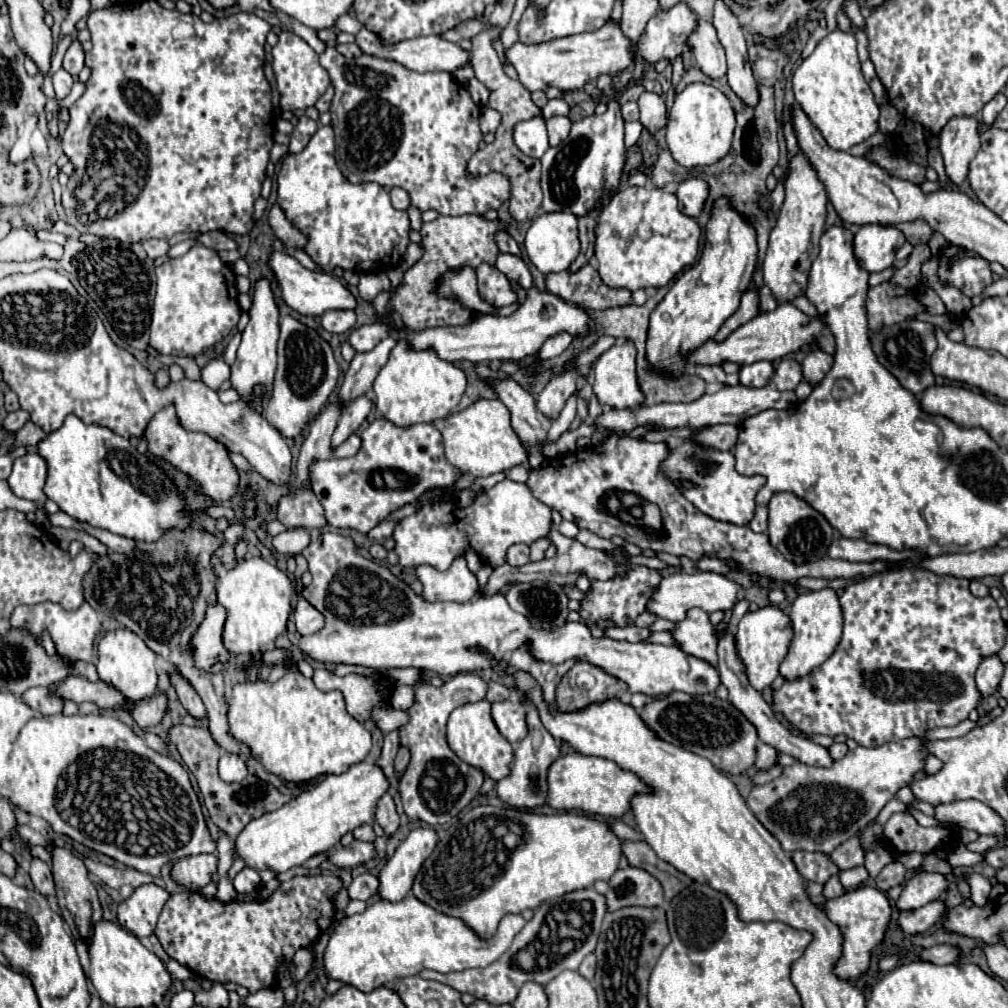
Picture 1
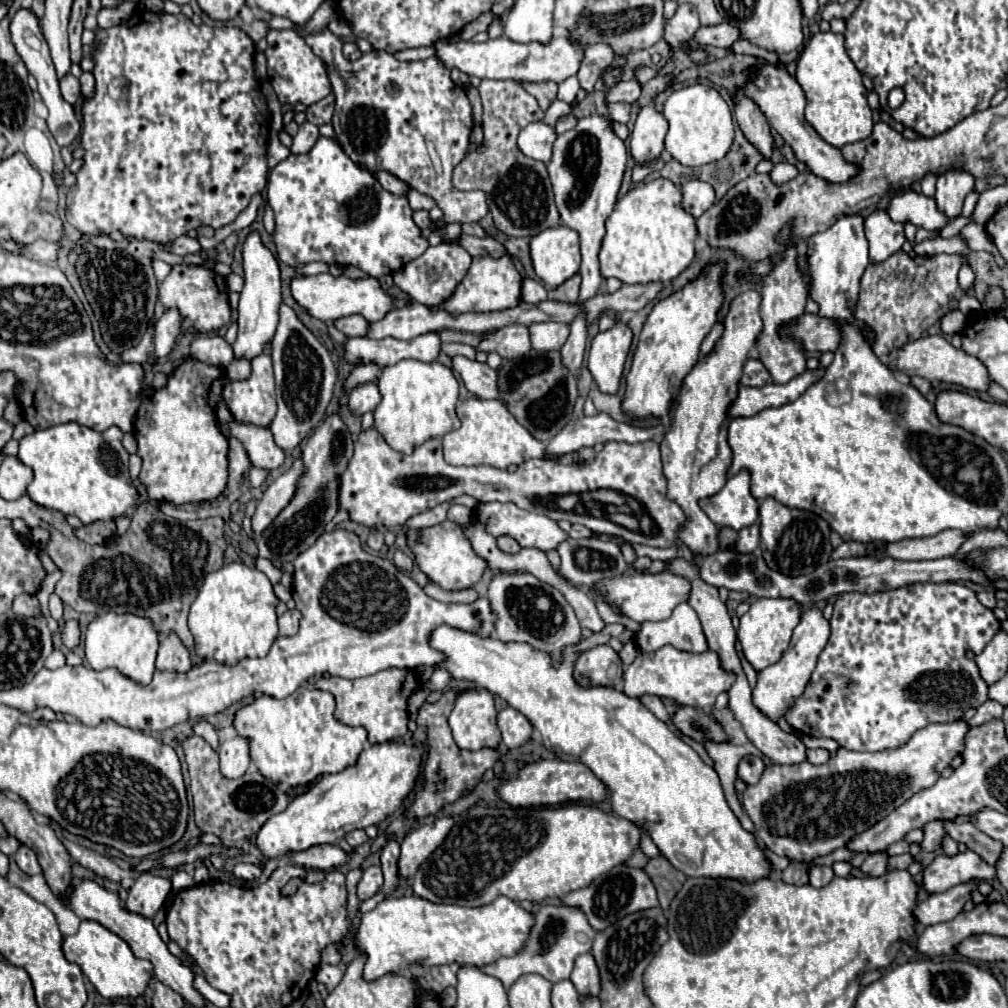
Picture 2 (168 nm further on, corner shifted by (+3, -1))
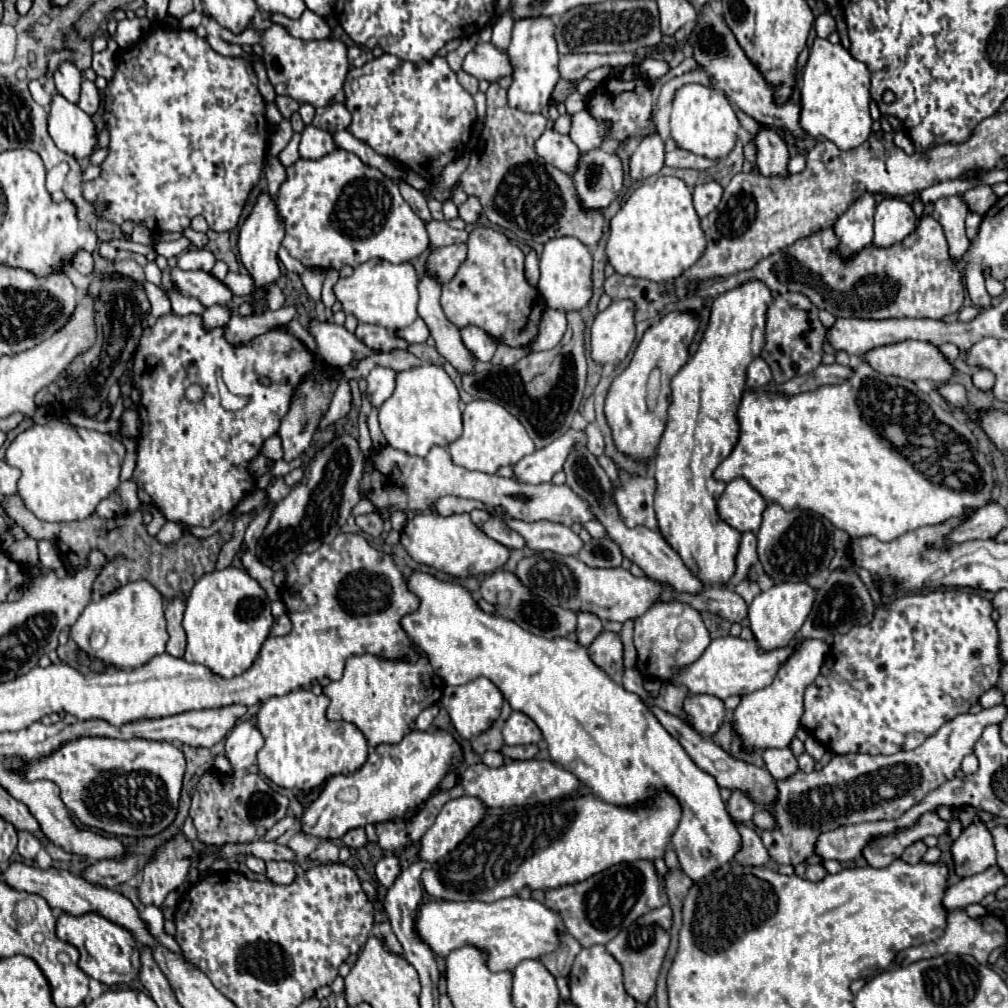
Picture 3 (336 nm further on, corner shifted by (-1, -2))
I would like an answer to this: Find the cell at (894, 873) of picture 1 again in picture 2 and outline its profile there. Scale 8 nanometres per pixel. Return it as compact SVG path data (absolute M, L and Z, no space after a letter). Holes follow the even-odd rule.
M910 854L890 856L888 858L888 870L906 870L910 866L910 862L914 862L914 858Z

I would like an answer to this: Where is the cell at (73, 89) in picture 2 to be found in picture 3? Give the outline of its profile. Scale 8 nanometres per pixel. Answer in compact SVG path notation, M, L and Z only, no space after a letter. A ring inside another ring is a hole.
M92 81L82 83L82 93L80 93L78 107L88 115L94 115L98 111L98 107L100 107L100 91Z

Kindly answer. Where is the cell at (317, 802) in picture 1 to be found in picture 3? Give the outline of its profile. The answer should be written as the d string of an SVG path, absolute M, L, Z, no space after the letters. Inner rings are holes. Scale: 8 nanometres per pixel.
M444 729L410 731L396 745L378 745L372 749L360 771L346 777L334 775L326 781L326 787L318 799L304 809L302 831L312 837L336 839L348 829L392 821L426 801L438 789L440 781L450 771L458 769L460 761L462 747L456 743L454 735Z

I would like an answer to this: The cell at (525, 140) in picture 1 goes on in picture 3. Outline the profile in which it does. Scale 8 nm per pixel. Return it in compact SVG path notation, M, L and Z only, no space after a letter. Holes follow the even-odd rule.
M546 129L542 133L542 137L536 141L536 153L568 175L574 173L574 167L578 167L578 159L582 155L568 135L560 135L554 129Z

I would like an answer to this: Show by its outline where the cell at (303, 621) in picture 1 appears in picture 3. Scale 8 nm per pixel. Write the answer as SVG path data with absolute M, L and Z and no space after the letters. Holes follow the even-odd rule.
M284 613L284 615L280 615L280 617L274 621L274 625L272 625L272 635L286 635L290 629L292 629L292 623L290 623L288 615Z

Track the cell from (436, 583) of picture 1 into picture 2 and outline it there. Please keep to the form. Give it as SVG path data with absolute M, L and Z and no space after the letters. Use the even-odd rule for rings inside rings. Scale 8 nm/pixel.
M446 520L438 526L430 526L430 528L410 530L408 546L412 548L412 552L416 556L418 568L442 590L466 590L466 588L474 586L482 578L482 572L486 570L486 562L474 554L462 528L450 520Z

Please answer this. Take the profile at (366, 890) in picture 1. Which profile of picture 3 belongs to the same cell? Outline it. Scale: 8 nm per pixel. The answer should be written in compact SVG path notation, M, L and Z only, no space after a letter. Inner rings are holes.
M388 855L376 863L376 877L384 887L392 887L400 869L400 859L396 855Z

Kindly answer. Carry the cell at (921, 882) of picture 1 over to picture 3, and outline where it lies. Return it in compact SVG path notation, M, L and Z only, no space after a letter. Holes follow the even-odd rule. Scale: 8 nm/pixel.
M984 821L970 823L962 829L960 837L952 845L954 867L960 877L976 875L996 863L996 847L992 833Z

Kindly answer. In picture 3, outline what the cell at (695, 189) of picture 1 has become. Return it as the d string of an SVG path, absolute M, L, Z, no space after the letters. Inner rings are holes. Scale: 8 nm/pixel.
M716 181L694 187L694 207L700 217L706 217L722 199L722 187Z

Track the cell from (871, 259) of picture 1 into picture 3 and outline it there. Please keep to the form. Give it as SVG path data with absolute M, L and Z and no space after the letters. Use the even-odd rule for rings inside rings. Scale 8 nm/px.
M884 197L876 205L874 245L890 247L900 243L916 227L916 213L910 203L900 197Z

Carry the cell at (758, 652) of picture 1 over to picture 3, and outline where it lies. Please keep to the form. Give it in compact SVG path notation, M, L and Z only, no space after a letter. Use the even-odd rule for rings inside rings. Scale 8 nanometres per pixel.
M778 583L778 585L772 585L768 591L762 591L752 601L752 605L748 609L750 629L752 629L754 637L760 641L764 651L784 647L796 637L796 633L800 631L800 627L804 625L804 621L812 609L814 595L816 595L816 591L808 583Z

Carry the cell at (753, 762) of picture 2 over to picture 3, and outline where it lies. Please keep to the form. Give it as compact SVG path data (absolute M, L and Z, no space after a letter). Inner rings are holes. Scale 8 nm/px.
M734 791L726 801L726 811L734 823L746 823L752 819L756 807L742 791Z

